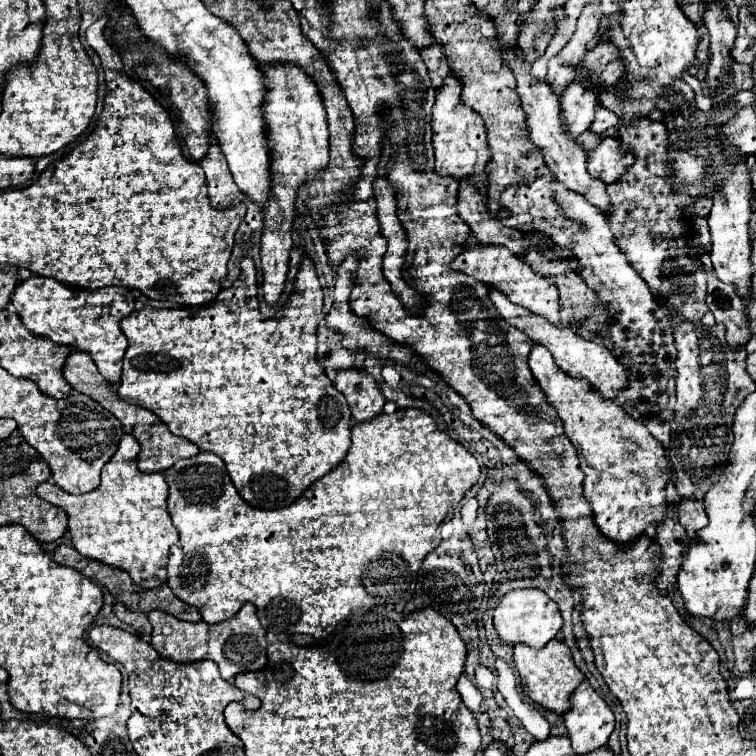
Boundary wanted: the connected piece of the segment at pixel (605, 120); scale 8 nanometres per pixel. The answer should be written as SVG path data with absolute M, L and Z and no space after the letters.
M597 108L597 116L595 116L595 122L591 124L591 130L595 132L595 134L605 134L607 132L607 128L613 128L613 126L617 126L621 122L621 118L615 114L615 112L611 112L611 110L607 110L607 108Z

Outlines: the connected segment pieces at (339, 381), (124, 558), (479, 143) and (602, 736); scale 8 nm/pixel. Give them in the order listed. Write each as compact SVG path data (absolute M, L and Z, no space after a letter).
M345 368L337 370L333 386L343 392L351 414L357 422L375 418L375 414L383 412L385 396L377 386L377 380L363 368Z
M125 434L111 462L101 470L101 486L89 494L73 496L51 482L37 486L39 498L63 508L69 514L71 542L85 558L125 570L131 580L143 588L165 584L167 554L177 542L175 530L167 512L167 482L163 474L145 474L137 468L139 442Z
M449 76L443 88L437 92L437 102L433 106L433 148L435 148L435 172L441 176L451 176L455 180L471 180L475 186L485 184L485 166L491 160L489 144L485 138L483 118L475 110L463 106L461 102L461 82Z
M585 680L571 696L571 710L563 714L573 750L587 754L607 746L615 728L615 716L607 702Z

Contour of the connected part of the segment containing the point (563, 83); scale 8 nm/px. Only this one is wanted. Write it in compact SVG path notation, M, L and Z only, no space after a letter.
M557 56L549 62L549 74L547 74L547 82L551 84L551 88L555 90L555 94L563 94L563 90L575 80L573 78L575 70L573 66L565 66L565 62L557 62Z

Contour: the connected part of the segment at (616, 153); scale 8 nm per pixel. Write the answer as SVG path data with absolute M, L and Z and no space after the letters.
M603 138L601 144L587 156L587 170L603 184L611 184L619 180L633 162L635 154L625 152L617 138Z

